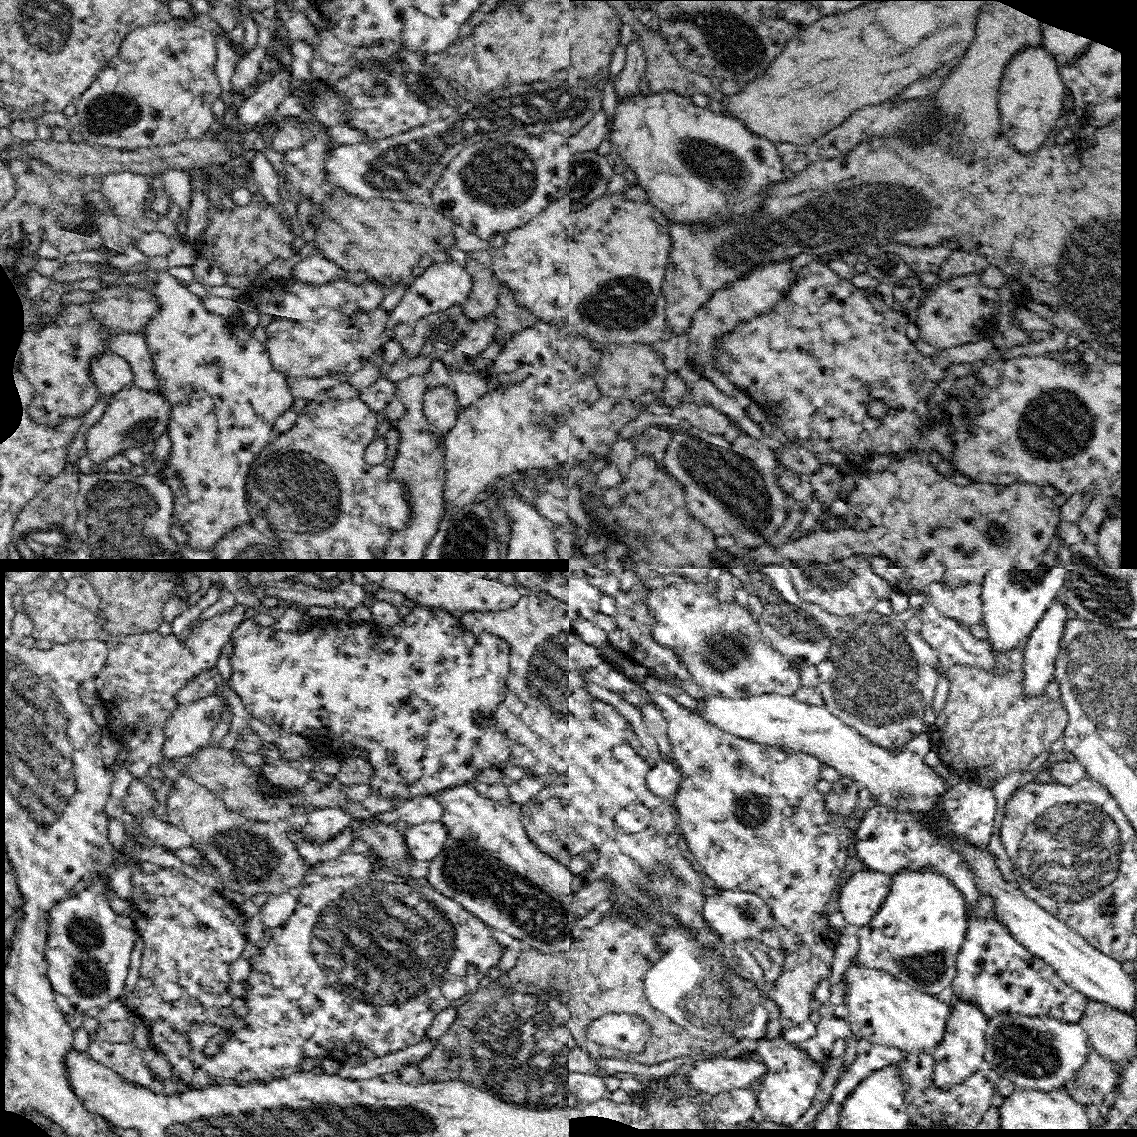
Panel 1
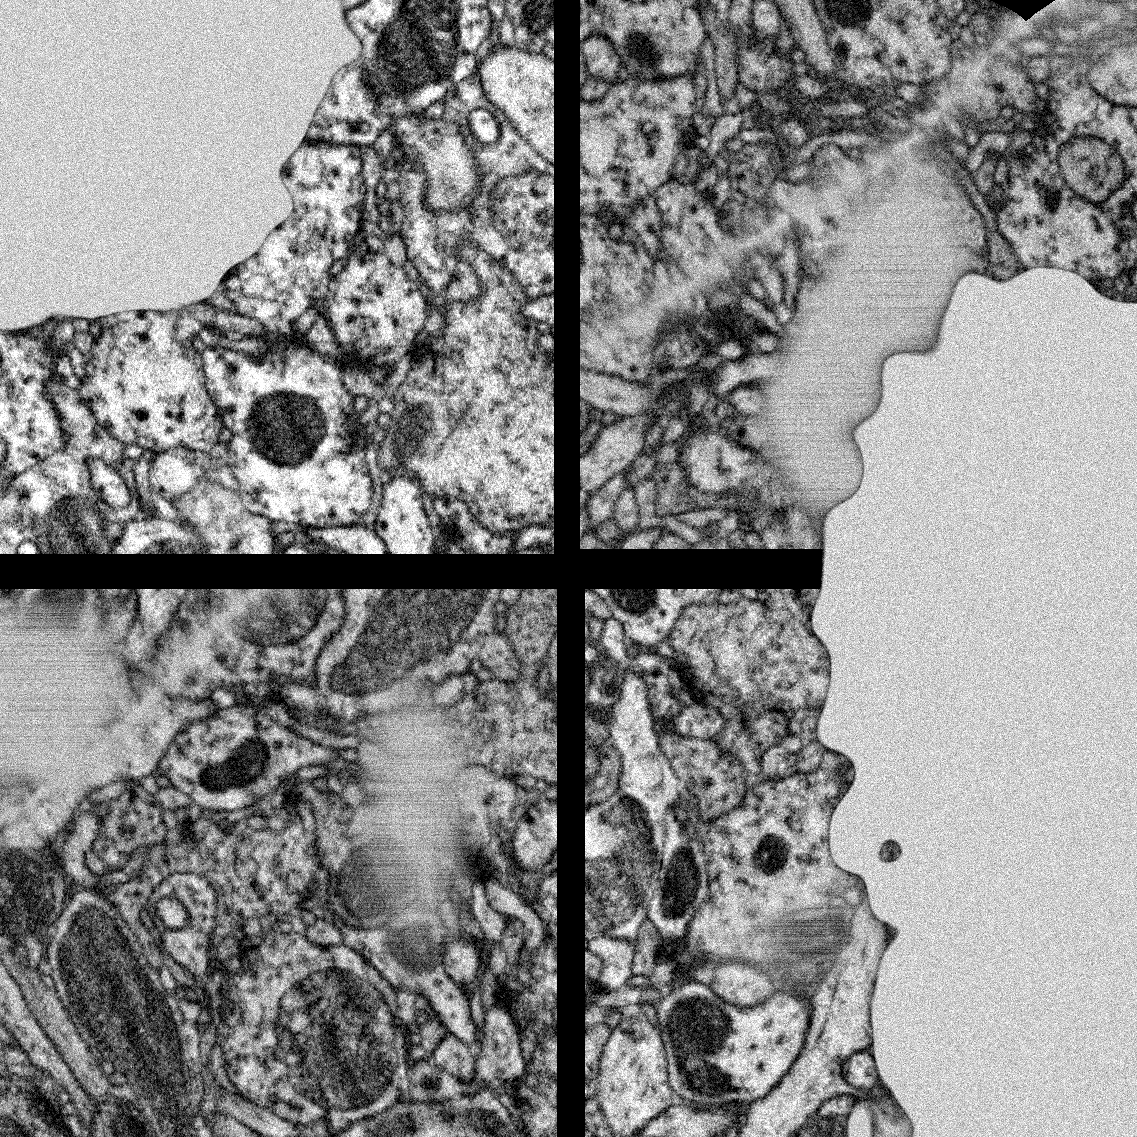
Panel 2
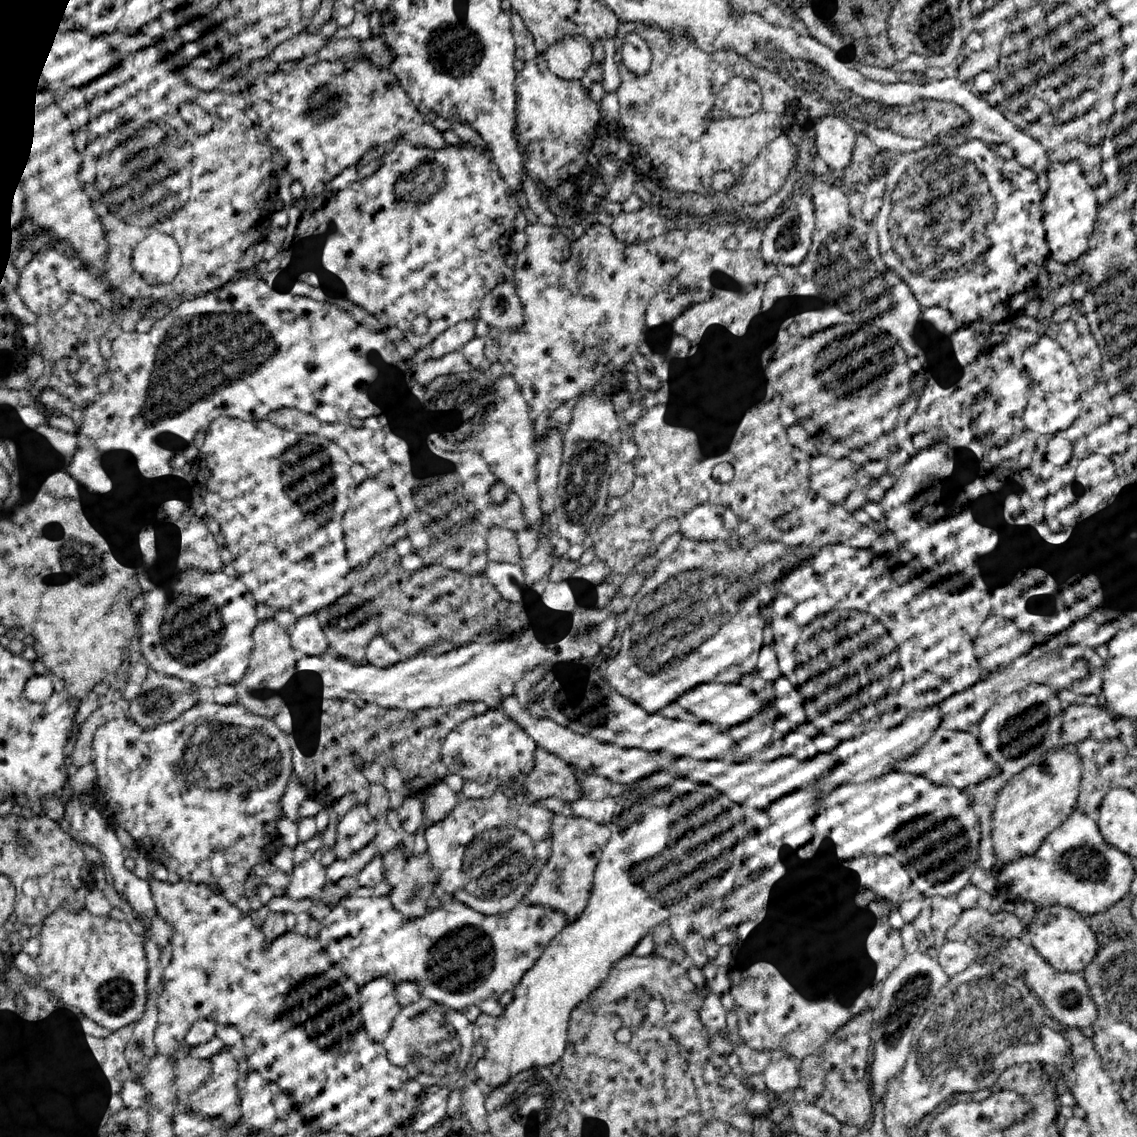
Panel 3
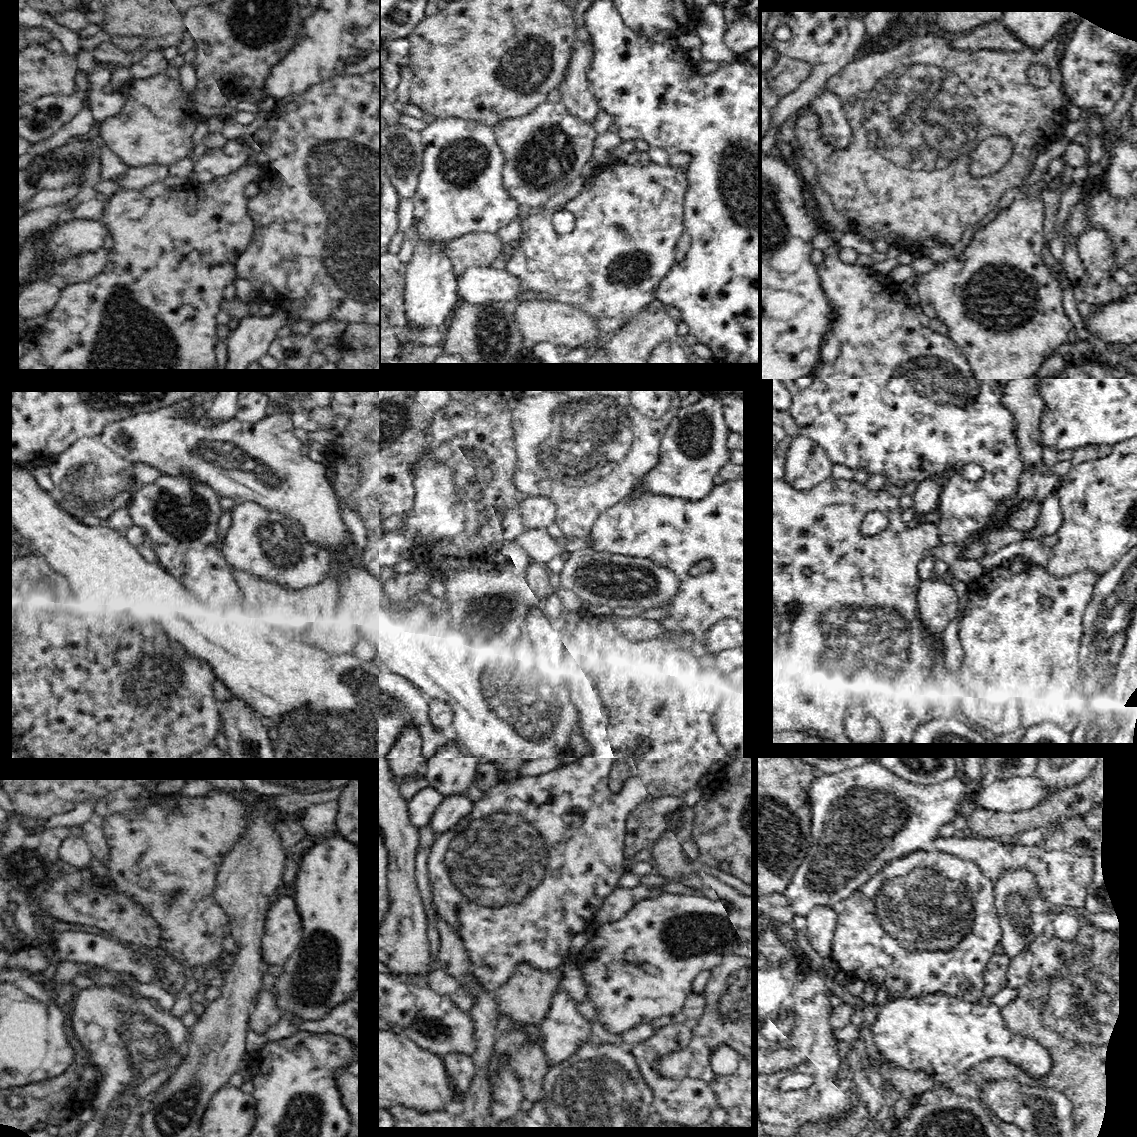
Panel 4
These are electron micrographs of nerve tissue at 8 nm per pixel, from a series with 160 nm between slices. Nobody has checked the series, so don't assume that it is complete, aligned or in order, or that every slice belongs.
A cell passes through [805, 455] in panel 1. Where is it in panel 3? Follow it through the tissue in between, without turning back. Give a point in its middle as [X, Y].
[452, 338]

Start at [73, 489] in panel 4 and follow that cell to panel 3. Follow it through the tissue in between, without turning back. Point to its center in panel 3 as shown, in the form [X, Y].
[434, 1043]

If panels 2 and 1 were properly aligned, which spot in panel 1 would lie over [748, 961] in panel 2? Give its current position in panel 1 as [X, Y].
[838, 876]

